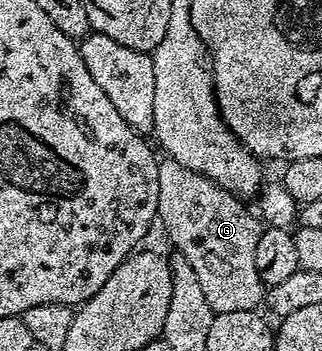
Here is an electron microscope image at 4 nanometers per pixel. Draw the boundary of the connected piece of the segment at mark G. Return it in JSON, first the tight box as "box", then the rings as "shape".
{"box":[158,156,265,314],"shape":[[[167,156],[160,159],[158,168],[159,190],[165,194],[169,238],[174,244],[173,248],[195,269],[195,276],[198,277],[207,304],[211,305],[216,314],[257,310],[265,295],[264,282],[255,268],[255,251],[264,230],[260,217],[253,210],[252,213],[245,208],[246,203],[237,195],[227,192],[209,178],[183,168],[174,158]]]}

